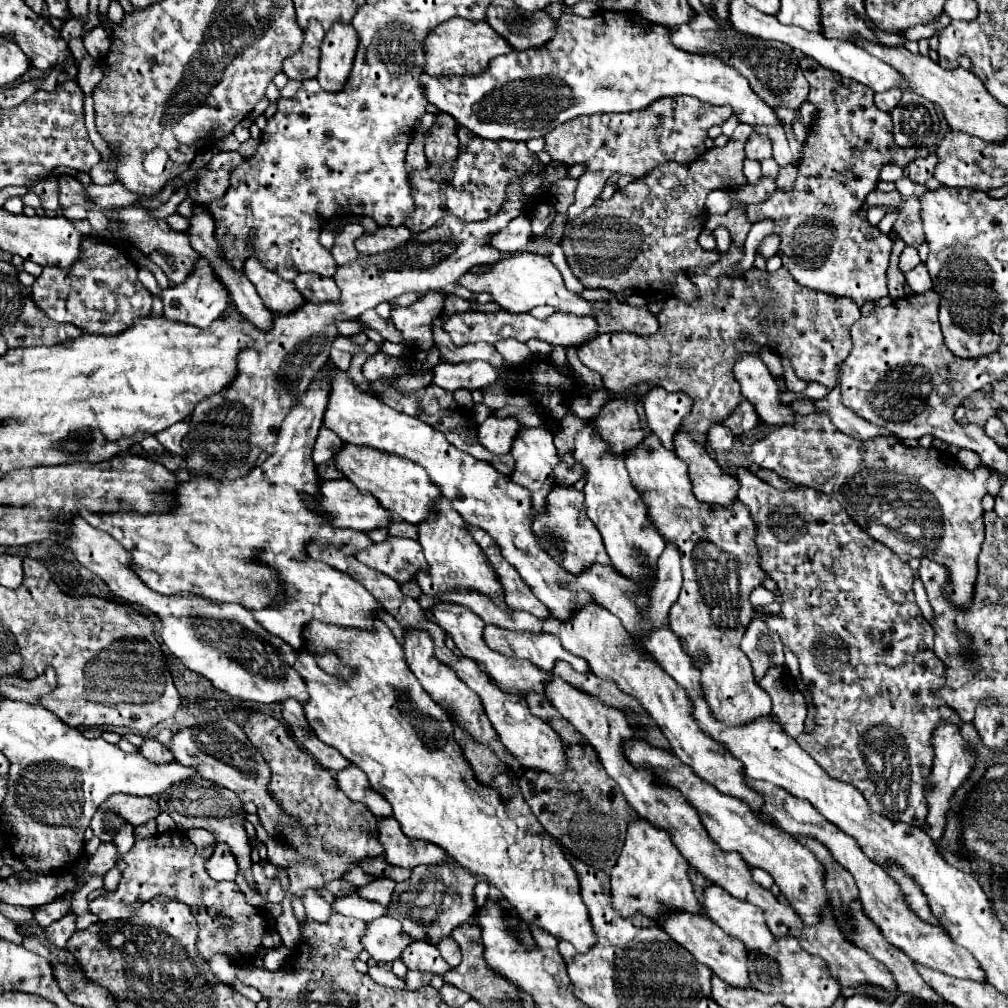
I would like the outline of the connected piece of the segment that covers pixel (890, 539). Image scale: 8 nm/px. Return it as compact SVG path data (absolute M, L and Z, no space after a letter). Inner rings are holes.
M827 413L797 415L797 423L793 427L779 427L771 431L765 439L759 439L753 445L753 453L749 455L749 459L757 463L759 467L771 469L777 475L789 479L793 485L807 485L835 497L845 507L845 511L849 511L851 519L855 521L859 519L859 525L863 529L869 527L871 531L867 533L873 539L887 545L891 551L895 551L903 561L909 561L913 557L927 557L945 565L951 573L951 585L953 585L949 591L951 603L967 605L971 601L973 583L977 575L975 559L983 543L985 511L983 511L981 499L987 495L987 479L993 473L991 467L981 465L975 471L969 471L963 465L959 465L957 459L949 457L943 451L937 451L933 447L931 449L907 447L897 439L857 441L841 433L833 425Z

